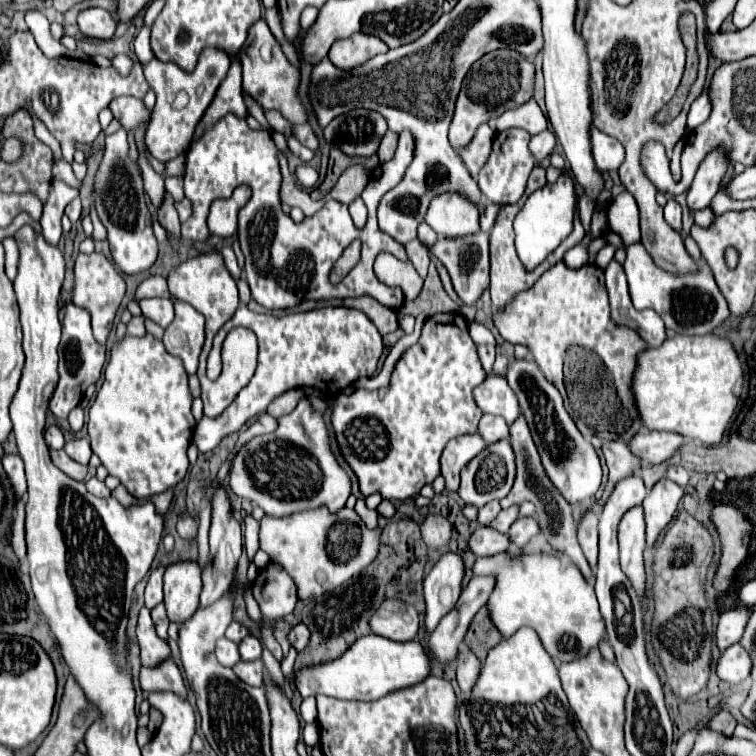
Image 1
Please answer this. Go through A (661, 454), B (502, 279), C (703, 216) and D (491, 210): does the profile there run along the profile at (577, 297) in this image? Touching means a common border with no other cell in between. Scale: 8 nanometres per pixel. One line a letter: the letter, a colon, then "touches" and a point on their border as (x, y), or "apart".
A: touches (633, 435)
B: touches (530, 286)
C: apart
D: apart

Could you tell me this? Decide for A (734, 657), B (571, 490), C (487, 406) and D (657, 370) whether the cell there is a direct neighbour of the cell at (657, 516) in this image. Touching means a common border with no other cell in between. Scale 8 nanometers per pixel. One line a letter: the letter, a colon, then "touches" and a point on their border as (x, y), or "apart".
A: apart
B: apart
C: apart
D: apart

